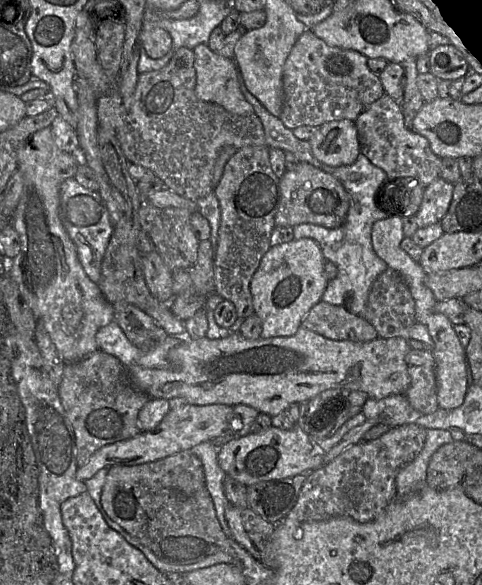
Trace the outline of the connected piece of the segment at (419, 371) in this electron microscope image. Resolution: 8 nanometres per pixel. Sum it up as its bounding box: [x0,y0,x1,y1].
[405,366,439,414]

